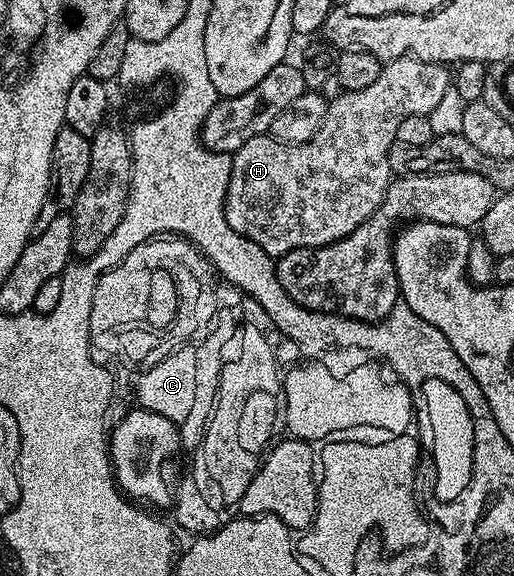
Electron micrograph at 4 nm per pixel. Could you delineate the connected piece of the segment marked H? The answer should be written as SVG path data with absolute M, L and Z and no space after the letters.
M404 58L391 59L382 66L379 77L375 77L375 81L371 81L371 85L367 85L358 91L342 90L341 96L337 100L330 102L325 109L325 120L320 129L315 133L315 137L311 137L306 143L280 143L272 135L260 135L259 137L251 137L251 141L247 141L247 145L243 145L238 151L232 152L233 168L231 169L231 177L227 185L227 193L225 194L225 216L227 217L227 225L231 225L231 229L235 229L235 233L239 233L243 237L247 237L251 241L255 241L255 245L259 245L259 249L263 249L269 255L280 257L295 249L303 249L304 247L322 247L328 243L339 241L343 237L347 237L359 225L363 225L363 221L367 221L379 208L381 202L385 200L385 190L391 182L391 172L387 165L387 153L391 149L391 145L397 142L397 130L399 124L407 117L415 117L416 115L429 115L431 109L435 109L435 105L439 105L440 98L443 93L451 89L451 71L448 66L440 63L428 63L427 61L419 61L418 59Z

